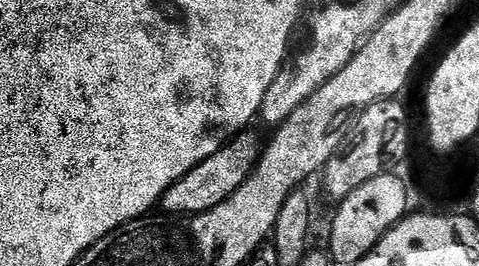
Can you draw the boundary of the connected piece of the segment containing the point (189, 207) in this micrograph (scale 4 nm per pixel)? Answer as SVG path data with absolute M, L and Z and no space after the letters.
M241 132L231 139L227 144L221 146L214 156L202 160L186 176L182 176L169 190L164 193L162 207L171 216L191 216L210 212L210 208L218 208L222 200L229 196L252 175L256 161L262 153L262 142L259 142L254 135L249 132Z

